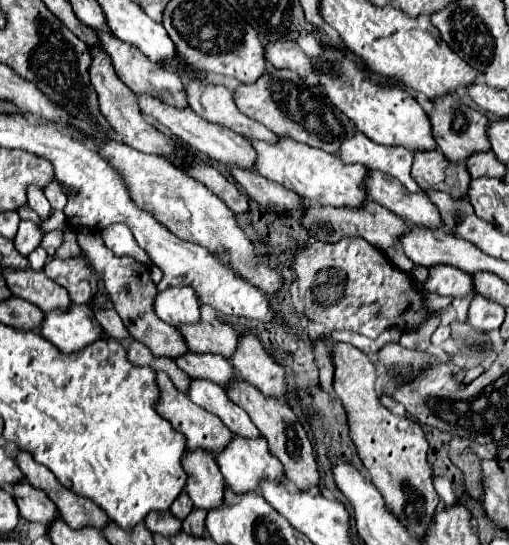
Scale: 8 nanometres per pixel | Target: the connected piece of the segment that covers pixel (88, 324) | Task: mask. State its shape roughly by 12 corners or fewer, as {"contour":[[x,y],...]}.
{"contour":[[90,306],[48,312],[40,334],[60,352],[100,338]]}

